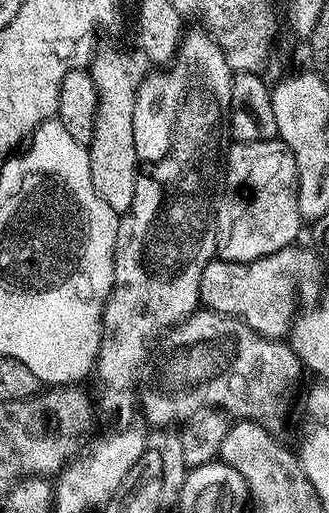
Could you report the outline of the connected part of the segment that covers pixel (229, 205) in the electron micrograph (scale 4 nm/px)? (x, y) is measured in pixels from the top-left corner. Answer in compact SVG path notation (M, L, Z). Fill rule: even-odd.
M279 139L272 141L238 141L230 144L227 152L223 157L223 189L225 185L225 194L220 194L219 200L215 205L215 220L217 222L217 252L216 256L222 261L254 261L255 259L263 259L263 255L271 255L280 249L286 249L288 245L294 244L298 240L297 237L301 233L301 225L303 226L303 218L299 211L299 203L297 202L297 164L293 158L293 152L285 146Z

